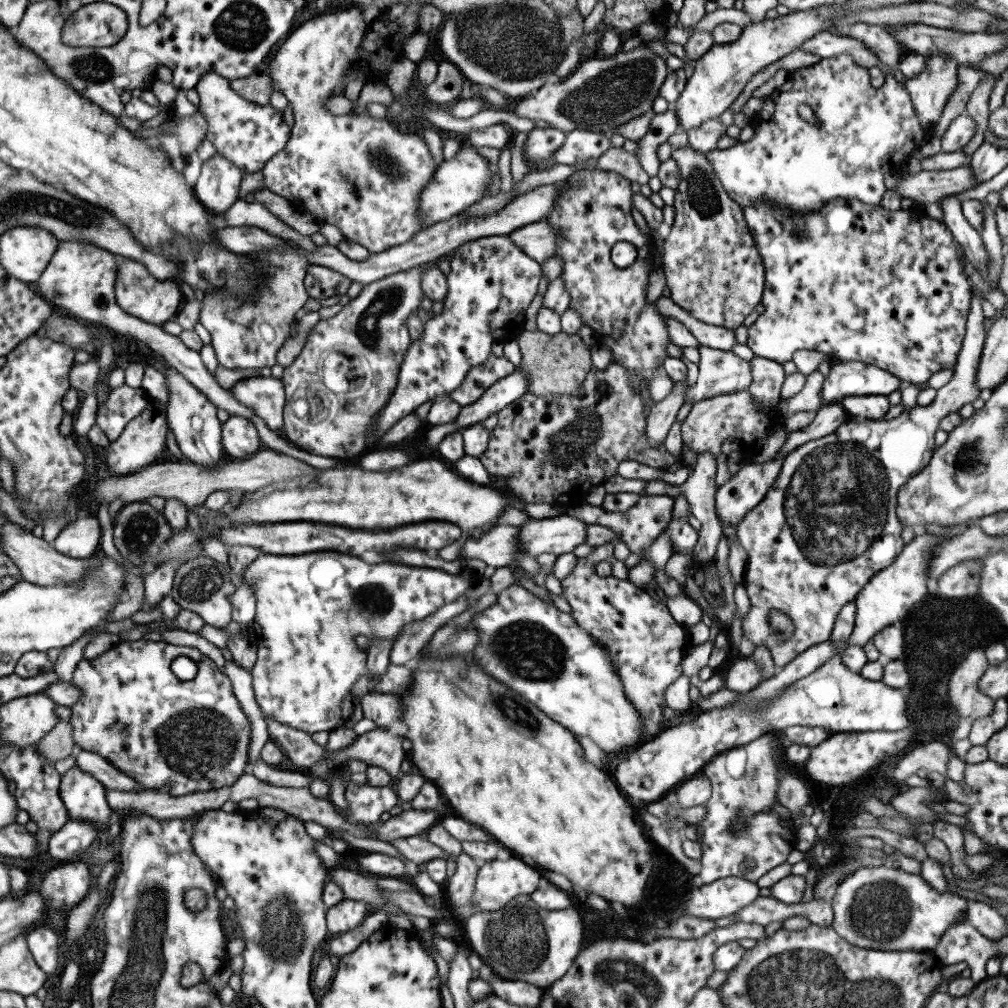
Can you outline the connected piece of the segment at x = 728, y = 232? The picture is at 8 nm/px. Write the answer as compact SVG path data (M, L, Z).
M690 146L673 148L670 157L675 160L681 179L674 194L673 223L669 235L663 237L665 246L659 268L663 270L669 298L693 318L727 329L741 325L745 316L760 303L764 290L764 266L749 235L742 208L723 190L711 163L703 153Z

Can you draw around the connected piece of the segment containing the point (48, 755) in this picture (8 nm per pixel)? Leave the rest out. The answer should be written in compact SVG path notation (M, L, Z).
M56 722L55 726L34 744L37 753L53 766L59 760L69 757L75 746L72 738L71 722Z

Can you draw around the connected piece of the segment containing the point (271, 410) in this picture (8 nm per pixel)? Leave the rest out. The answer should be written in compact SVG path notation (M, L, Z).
M261 375L245 377L234 382L228 391L239 404L254 412L254 420L261 419L269 430L281 433L282 413L287 404L279 379Z

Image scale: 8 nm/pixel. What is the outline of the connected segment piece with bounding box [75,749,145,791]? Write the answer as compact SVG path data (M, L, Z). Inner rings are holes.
M81 749L79 754L75 754L75 767L89 773L104 786L105 790L145 791L135 779L121 774L119 770L113 768L101 756L93 752Z

